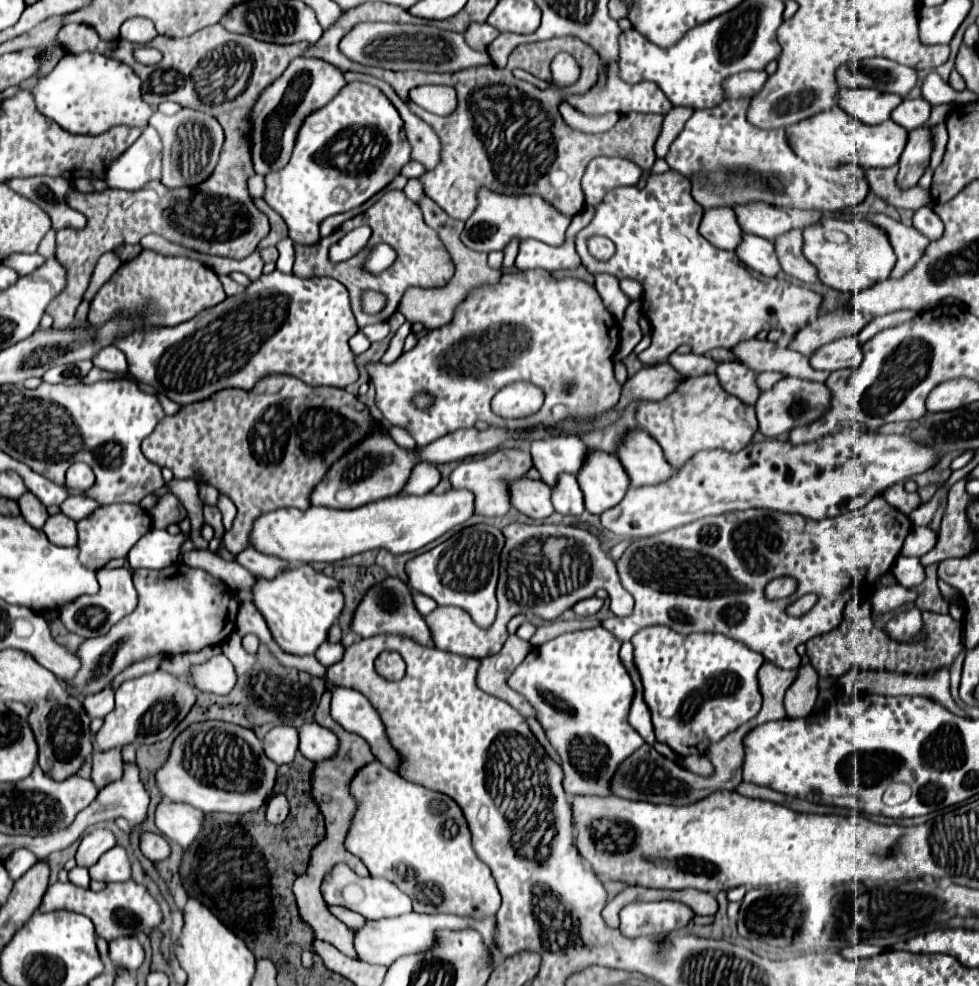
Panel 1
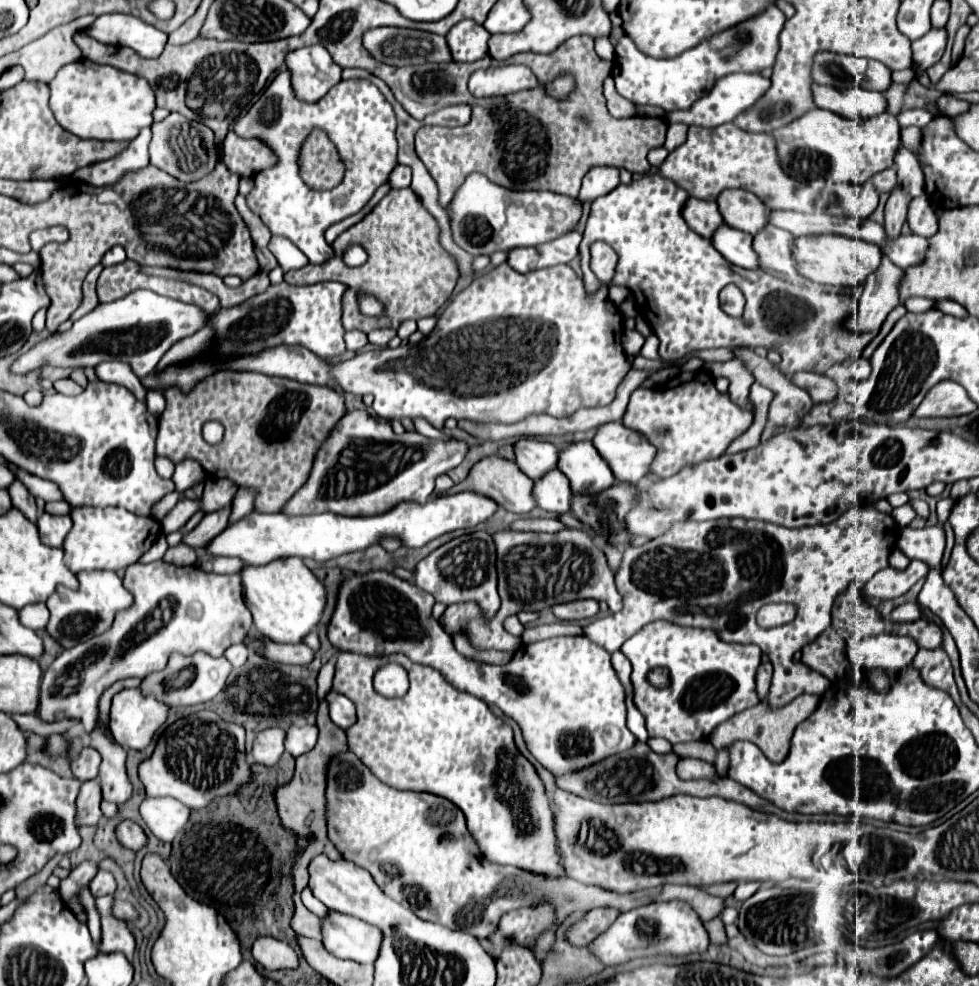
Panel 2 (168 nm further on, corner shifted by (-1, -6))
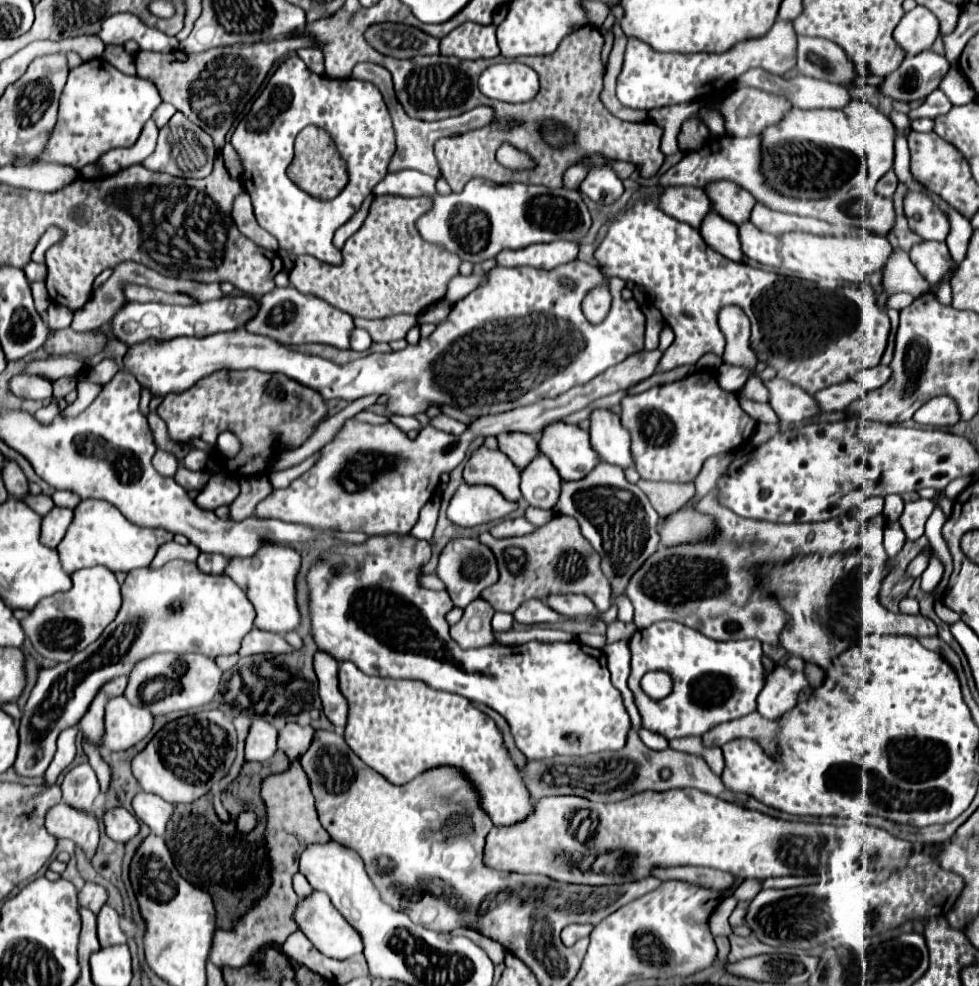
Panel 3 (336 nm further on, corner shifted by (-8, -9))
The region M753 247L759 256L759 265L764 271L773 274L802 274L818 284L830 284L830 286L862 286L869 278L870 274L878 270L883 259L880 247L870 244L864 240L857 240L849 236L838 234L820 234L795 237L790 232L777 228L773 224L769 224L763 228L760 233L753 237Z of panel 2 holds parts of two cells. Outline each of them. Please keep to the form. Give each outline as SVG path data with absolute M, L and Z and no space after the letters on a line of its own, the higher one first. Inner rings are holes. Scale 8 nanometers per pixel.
M769 224L753 237L753 247L759 256L759 265L773 274L798 274L793 256L795 236Z
M820 234L795 237L793 256L802 276L830 286L862 286L870 274L878 270L883 259L880 247L864 240L838 234Z

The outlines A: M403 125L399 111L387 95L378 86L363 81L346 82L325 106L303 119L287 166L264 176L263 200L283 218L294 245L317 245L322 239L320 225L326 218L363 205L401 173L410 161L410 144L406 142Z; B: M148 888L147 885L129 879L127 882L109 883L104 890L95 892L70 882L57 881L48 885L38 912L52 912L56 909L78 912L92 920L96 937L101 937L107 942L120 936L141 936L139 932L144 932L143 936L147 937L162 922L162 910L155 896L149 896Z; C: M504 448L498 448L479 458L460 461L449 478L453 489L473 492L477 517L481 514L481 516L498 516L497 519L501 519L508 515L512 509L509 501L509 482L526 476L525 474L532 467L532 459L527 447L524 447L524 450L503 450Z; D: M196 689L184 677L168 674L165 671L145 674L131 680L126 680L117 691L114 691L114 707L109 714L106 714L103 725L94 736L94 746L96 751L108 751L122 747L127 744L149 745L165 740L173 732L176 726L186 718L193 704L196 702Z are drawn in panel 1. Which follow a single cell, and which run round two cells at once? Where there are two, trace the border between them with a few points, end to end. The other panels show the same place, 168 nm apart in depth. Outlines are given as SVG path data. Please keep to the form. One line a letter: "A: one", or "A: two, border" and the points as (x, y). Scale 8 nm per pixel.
A: one
B: one
C: one
D: one

